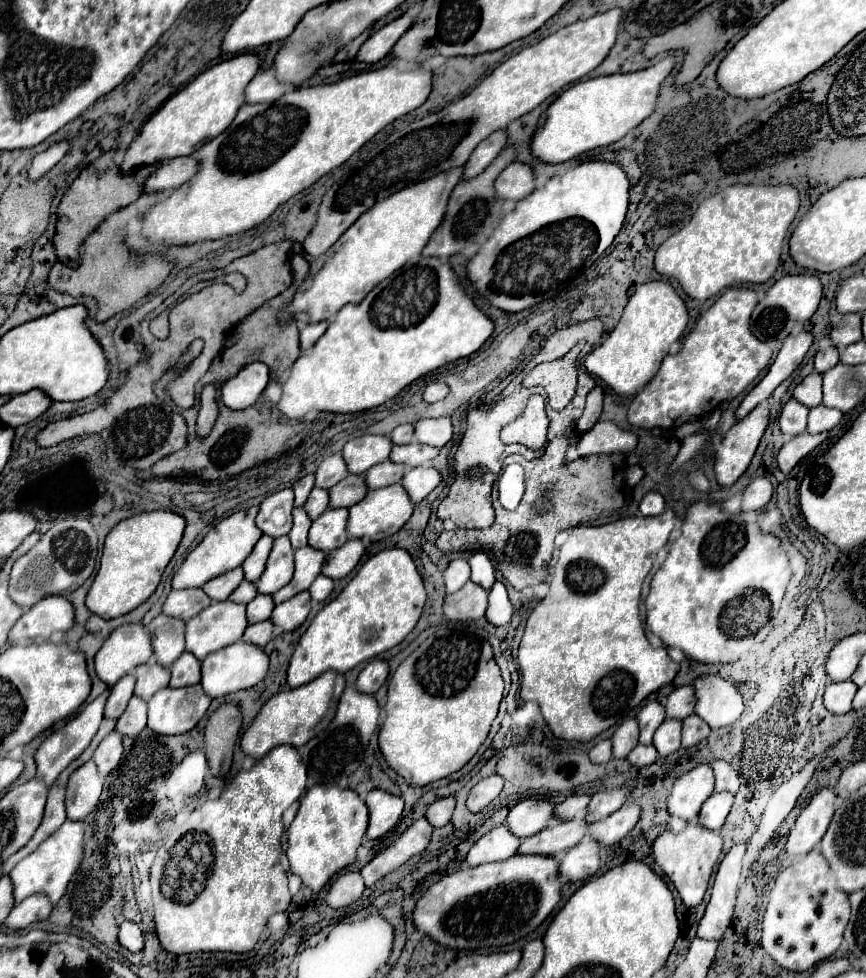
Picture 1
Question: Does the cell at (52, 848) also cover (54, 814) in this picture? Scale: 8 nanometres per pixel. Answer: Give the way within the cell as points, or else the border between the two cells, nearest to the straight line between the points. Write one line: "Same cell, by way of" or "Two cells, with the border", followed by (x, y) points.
Two cells, with the border (9, 875), (18, 862), (32, 854), (67, 819)

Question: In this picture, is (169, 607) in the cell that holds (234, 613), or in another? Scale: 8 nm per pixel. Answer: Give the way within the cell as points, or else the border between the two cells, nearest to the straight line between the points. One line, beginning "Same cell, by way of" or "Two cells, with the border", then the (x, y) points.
Two cells, with the border (185, 623), (200, 612), (203, 612), (206, 608), (209, 608), (213, 601)

